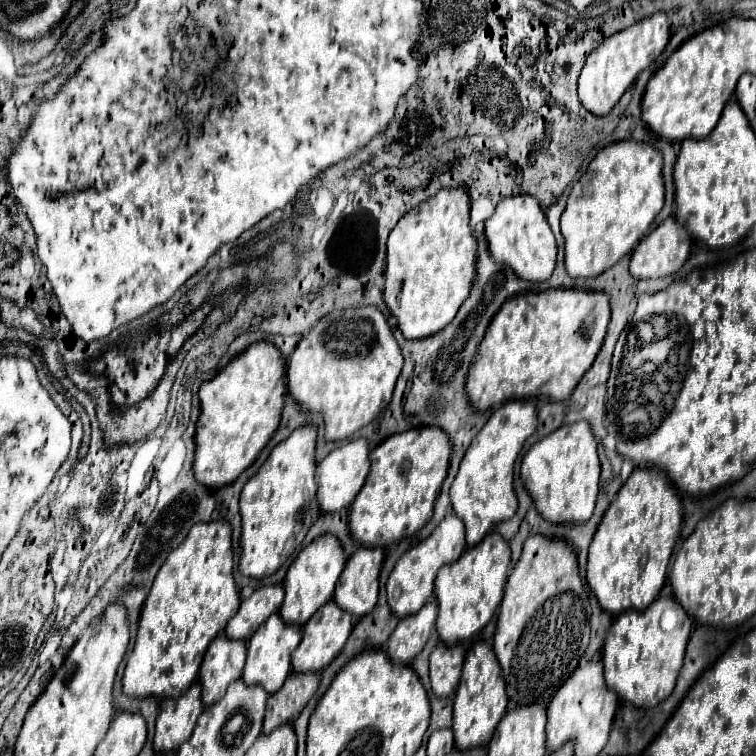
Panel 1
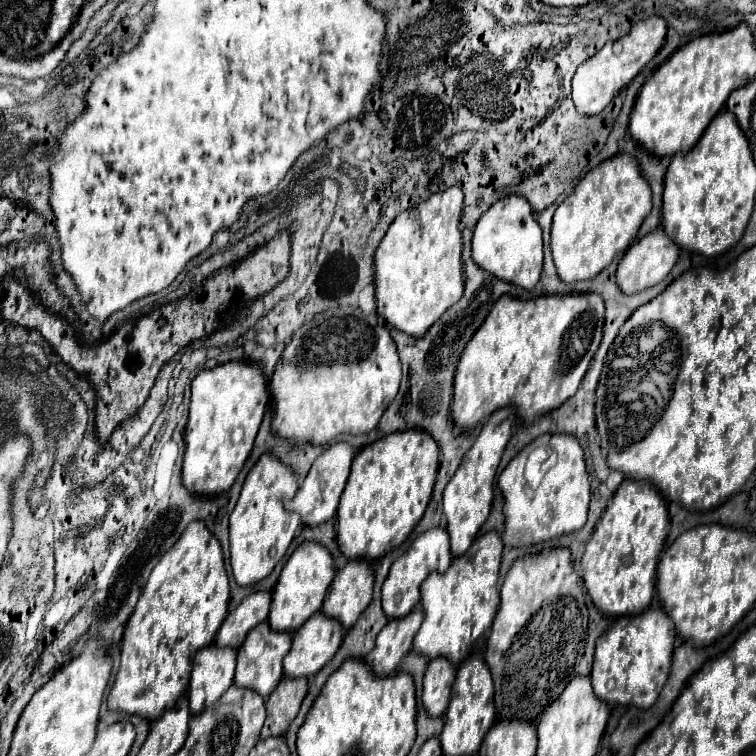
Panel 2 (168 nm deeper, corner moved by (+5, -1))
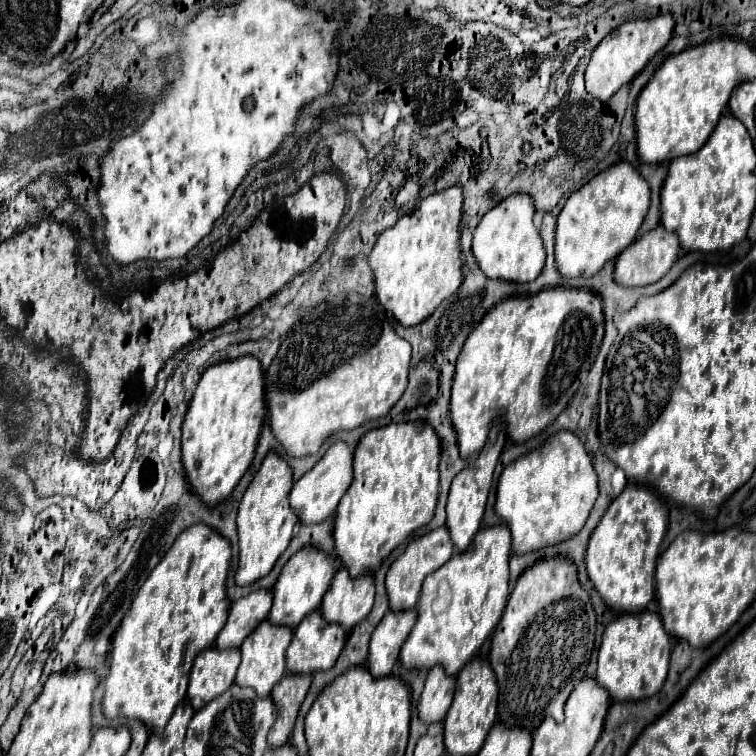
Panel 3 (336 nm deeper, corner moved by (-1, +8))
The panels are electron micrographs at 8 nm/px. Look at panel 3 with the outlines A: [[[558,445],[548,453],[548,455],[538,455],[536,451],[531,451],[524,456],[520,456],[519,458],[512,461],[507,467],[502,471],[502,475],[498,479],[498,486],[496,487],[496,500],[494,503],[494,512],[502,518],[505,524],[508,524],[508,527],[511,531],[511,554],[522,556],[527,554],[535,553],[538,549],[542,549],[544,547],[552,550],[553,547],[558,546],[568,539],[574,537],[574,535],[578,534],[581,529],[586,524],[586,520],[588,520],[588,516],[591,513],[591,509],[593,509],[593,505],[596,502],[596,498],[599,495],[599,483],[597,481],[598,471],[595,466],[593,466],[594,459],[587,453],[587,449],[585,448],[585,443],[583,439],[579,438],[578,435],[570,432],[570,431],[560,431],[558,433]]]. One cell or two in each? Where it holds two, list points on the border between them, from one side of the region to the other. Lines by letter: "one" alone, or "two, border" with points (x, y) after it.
A: one

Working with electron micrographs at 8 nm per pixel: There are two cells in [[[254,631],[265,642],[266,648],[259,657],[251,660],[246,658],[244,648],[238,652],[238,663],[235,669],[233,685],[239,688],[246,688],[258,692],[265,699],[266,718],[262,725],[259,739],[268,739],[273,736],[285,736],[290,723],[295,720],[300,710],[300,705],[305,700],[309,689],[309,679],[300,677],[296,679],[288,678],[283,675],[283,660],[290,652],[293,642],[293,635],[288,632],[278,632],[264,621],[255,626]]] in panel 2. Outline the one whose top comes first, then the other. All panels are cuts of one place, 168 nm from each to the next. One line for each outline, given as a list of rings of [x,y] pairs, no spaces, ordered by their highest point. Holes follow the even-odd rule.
[[[267,621],[257,624],[254,631],[266,643],[266,648],[259,657],[253,660],[246,658],[243,647],[237,650],[238,663],[233,685],[254,690],[265,699],[284,676],[283,660],[290,652],[293,635],[272,630]]]
[[[283,676],[274,691],[265,698],[266,718],[259,739],[285,736],[290,723],[295,720],[300,705],[309,689],[309,679]]]

